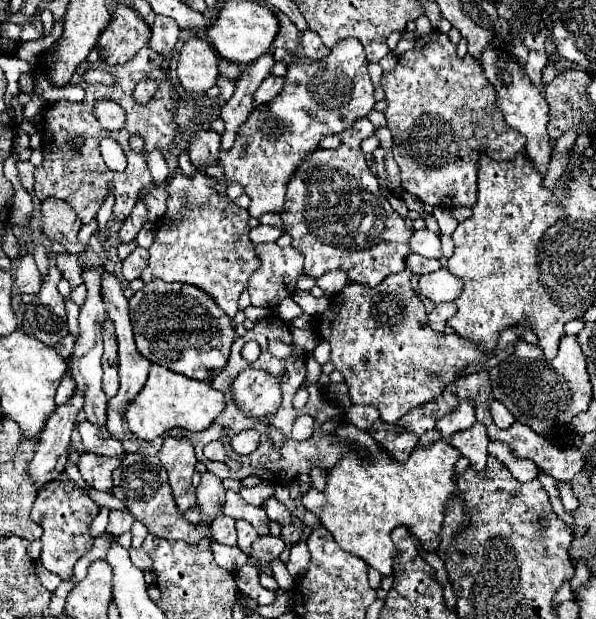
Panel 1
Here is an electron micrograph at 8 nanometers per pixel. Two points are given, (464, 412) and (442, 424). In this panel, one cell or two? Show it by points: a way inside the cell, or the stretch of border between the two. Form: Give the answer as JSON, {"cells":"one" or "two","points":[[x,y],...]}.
{"cells":"one","points":[[449,427]]}

